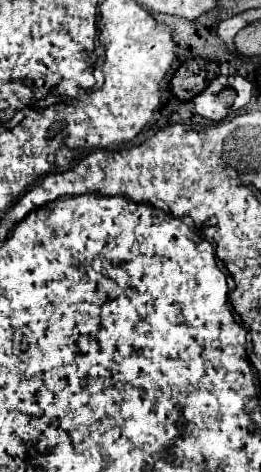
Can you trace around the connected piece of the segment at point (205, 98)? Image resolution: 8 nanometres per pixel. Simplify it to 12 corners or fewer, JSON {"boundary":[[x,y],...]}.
{"boundary":[[217,77],[195,97],[199,115],[223,121],[229,109],[219,101],[225,77]]}

